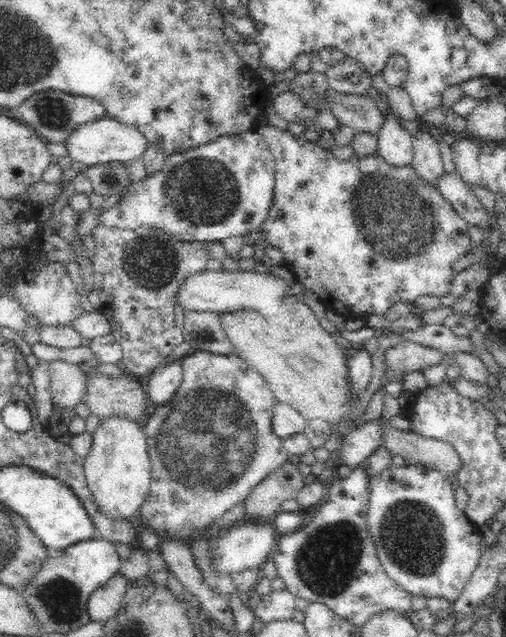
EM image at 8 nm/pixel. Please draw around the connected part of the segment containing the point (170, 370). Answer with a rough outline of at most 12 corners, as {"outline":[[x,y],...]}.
{"outline":[[176,360],[154,370],[145,389],[161,408],[179,392],[183,368]]}

